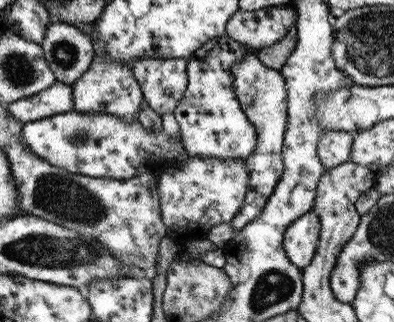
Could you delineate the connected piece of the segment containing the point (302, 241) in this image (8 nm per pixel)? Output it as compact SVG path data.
M312 210L301 215L286 229L283 247L289 261L298 269L307 267L314 258L320 231L321 222Z

